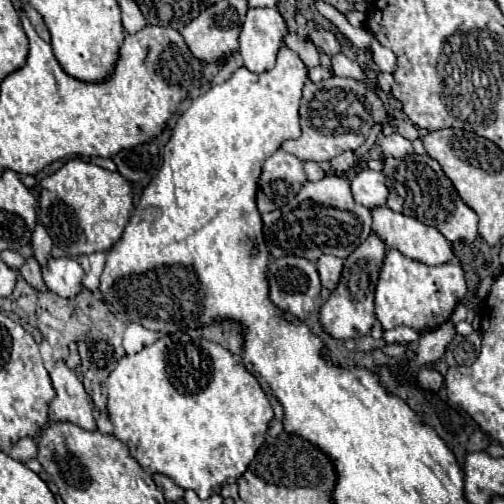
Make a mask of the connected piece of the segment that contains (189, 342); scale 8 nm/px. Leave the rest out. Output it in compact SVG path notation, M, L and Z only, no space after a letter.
M162 336L138 354L124 356L106 382L107 413L114 426L114 436L128 446L130 456L146 472L160 472L180 488L194 490L202 500L220 492L224 484L236 482L246 472L256 450L264 444L274 418L258 378L244 368L240 358L206 338L192 340L190 336L180 336L180 340L172 340L170 336Z

